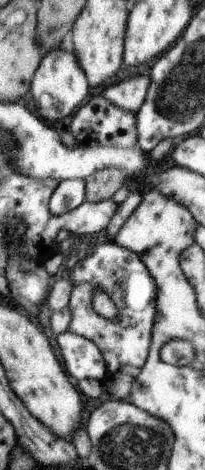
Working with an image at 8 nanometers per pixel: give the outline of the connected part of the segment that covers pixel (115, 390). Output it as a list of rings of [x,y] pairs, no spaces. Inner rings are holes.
[[[100,242],[94,246],[90,256],[82,262],[76,262],[70,268],[68,280],[72,284],[70,292],[70,324],[68,332],[78,334],[100,348],[100,354],[106,362],[108,378],[102,382],[104,392],[114,400],[128,400],[132,382],[144,368],[144,362],[150,352],[152,342],[152,326],[156,318],[156,282],[152,280],[150,272],[138,258],[138,254],[114,244],[114,242]],[[94,290],[102,290],[116,306],[116,316],[112,320],[100,316],[92,308]]]

